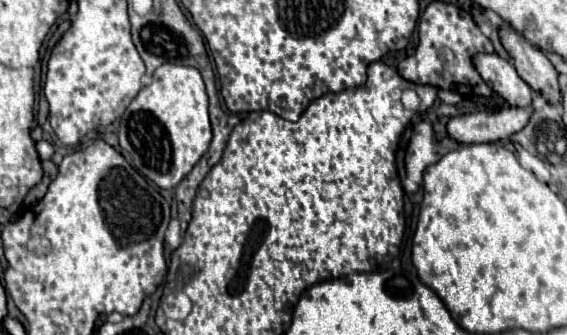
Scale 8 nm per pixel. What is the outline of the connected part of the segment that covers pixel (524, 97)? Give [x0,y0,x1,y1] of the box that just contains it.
[473,53,533,105]

